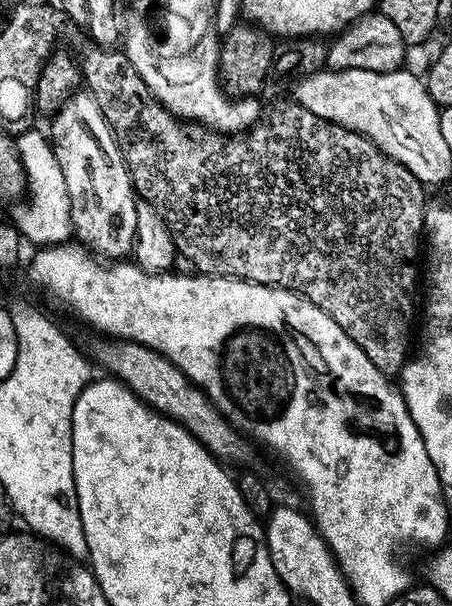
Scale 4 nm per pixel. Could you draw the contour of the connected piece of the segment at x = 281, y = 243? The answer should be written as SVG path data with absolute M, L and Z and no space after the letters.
M99 45L89 46L89 51L82 55L82 83L94 101L98 101L98 109L106 117L112 130L112 137L120 146L122 157L128 166L132 178L132 186L143 202L154 205L154 209L166 221L172 234L172 240L177 252L193 262L195 270L201 275L224 275L228 279L245 279L258 285L267 287L280 287L283 291L294 291L303 295L318 309L322 309L338 325L342 325L342 333L374 361L374 365L383 375L389 377L399 376L404 364L410 358L408 342L413 342L412 318L418 315L418 291L416 295L416 262L422 259L422 236L425 234L424 216L426 202L424 203L425 184L410 173L410 169L394 161L386 153L382 153L364 135L346 129L340 124L334 124L322 117L310 117L310 109L301 107L287 111L279 106L267 121L257 121L254 126L239 134L221 134L219 131L209 130L191 121L181 122L171 111L166 110L154 97L154 93L142 81L138 69L128 60L127 55L120 49L109 49Z

